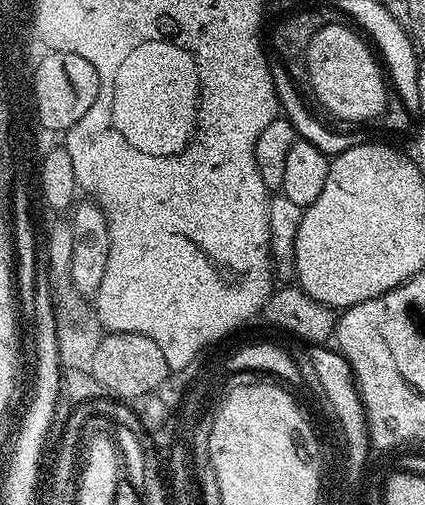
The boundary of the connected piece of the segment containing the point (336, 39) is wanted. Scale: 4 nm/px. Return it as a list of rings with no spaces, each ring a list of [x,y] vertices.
[[[323,24],[306,50],[304,70],[310,73],[310,86],[316,102],[318,97],[317,105],[327,115],[346,124],[362,124],[358,122],[381,115],[387,102],[388,82],[371,43],[357,29],[351,29]]]

